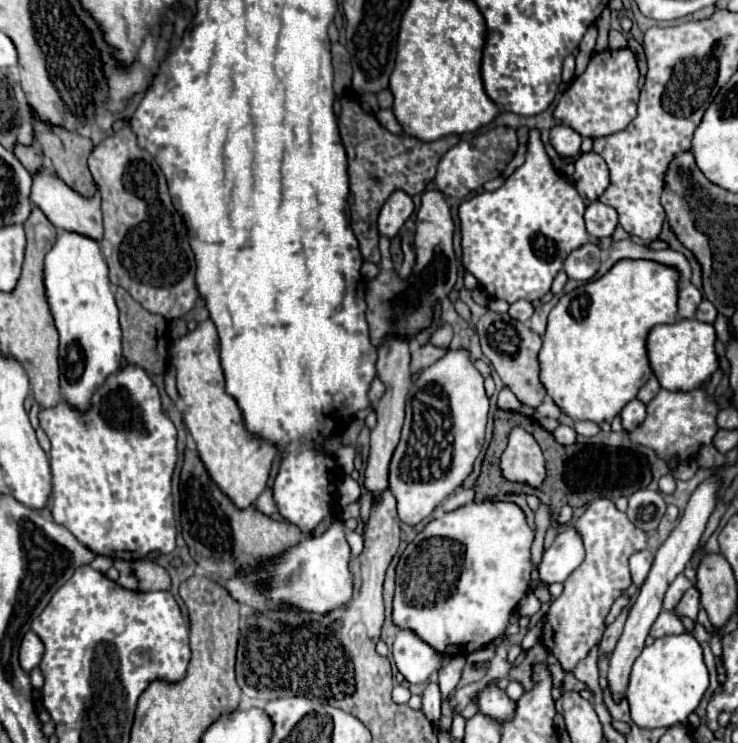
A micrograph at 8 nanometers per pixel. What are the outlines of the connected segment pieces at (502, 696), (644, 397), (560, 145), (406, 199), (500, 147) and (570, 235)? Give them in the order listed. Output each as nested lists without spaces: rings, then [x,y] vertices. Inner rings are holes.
[[[497,681],[485,685],[475,693],[475,703],[481,715],[487,715],[499,723],[507,723],[515,717],[515,701],[507,697],[503,689],[497,687]]]
[[[651,377],[641,389],[639,389],[639,393],[637,393],[637,399],[639,401],[643,401],[643,403],[649,403],[655,395],[657,395],[657,391],[659,391],[661,387],[659,387],[659,383],[657,383],[657,379],[655,377]]]
[[[567,125],[551,127],[551,145],[561,157],[577,157],[581,147],[581,135]]]
[[[395,191],[379,211],[379,219],[377,219],[379,235],[393,239],[403,227],[403,223],[411,217],[411,213],[413,213],[411,197],[403,191]]]
[[[495,127],[489,129],[487,133],[481,133],[473,137],[471,141],[461,141],[455,147],[451,147],[439,161],[437,175],[435,175],[435,185],[445,197],[455,197],[455,199],[465,199],[471,191],[479,189],[483,183],[499,177],[509,161],[513,159],[517,151],[517,135],[515,129],[511,127]]]
[[[529,131],[529,151],[525,163],[513,171],[513,175],[505,181],[497,191],[485,191],[475,195],[459,205],[459,223],[461,223],[461,251],[463,251],[463,267],[475,275],[479,287],[491,299],[503,299],[507,303],[515,303],[519,299],[537,301],[545,293],[549,293],[555,275],[561,271],[565,257],[591,241],[583,223],[585,201],[575,191],[575,187],[563,177],[551,163],[541,143],[539,131]]]

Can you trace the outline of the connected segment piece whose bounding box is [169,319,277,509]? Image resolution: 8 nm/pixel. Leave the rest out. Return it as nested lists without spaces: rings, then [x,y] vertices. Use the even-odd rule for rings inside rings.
[[[201,321],[195,331],[173,341],[169,355],[177,369],[177,391],[187,405],[185,423],[197,443],[201,461],[211,479],[237,507],[249,507],[267,487],[277,445],[247,431],[237,401],[225,391],[225,377],[219,363],[219,337],[213,321]]]

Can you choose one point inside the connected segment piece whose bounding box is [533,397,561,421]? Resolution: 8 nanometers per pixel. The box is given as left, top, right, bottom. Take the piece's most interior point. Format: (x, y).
(547, 409)

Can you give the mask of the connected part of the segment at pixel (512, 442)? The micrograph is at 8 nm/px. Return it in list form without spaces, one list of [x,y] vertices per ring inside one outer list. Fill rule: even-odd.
[[[515,427],[509,435],[509,443],[499,459],[501,475],[507,481],[525,483],[533,489],[539,489],[545,481],[545,457],[541,447],[521,427]]]

